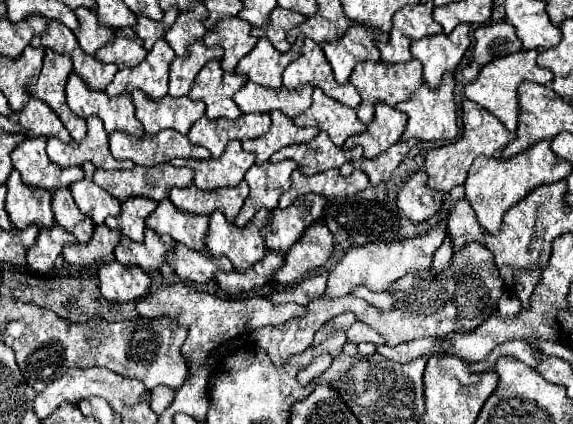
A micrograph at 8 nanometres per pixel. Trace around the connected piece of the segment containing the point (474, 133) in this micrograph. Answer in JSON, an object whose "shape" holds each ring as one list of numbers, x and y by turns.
{"shape":[[464,101,462,103,462,135,458,141,454,141,452,145,444,145,438,149,430,149,424,157,424,169,428,173,428,187,430,189,438,189,444,193,450,193,452,187,460,185,466,181,468,177,468,169,472,165,472,161,478,155,486,155,486,157,498,157,502,147,506,147,506,143,510,143,510,139,514,139,512,131,502,129,502,125,498,123,498,119,494,119,494,115,490,115,484,107,480,107,474,101]]}

